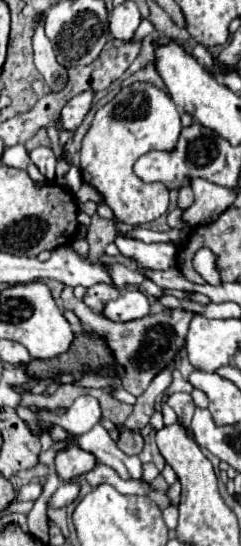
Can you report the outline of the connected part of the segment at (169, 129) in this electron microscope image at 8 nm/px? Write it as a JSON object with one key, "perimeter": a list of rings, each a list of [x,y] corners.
{"perimeter":[[[133,82],[97,110],[81,148],[81,176],[83,182],[99,190],[113,210],[115,218],[125,224],[153,222],[167,212],[169,190],[163,184],[145,184],[135,176],[133,164],[149,150],[171,150],[181,132],[179,110],[161,88],[149,82]]]}

